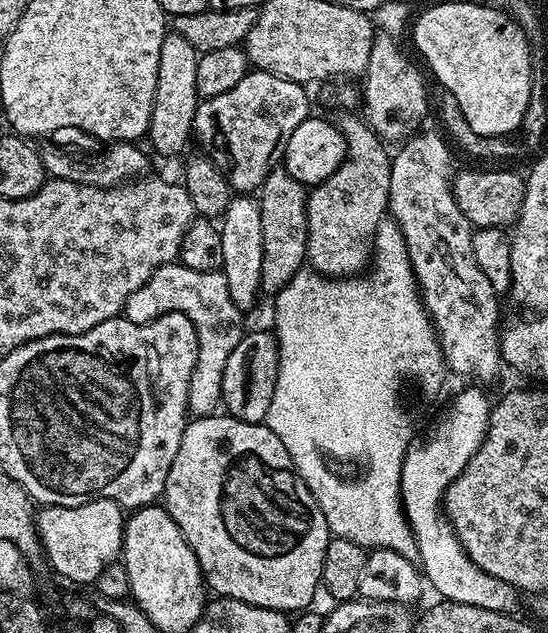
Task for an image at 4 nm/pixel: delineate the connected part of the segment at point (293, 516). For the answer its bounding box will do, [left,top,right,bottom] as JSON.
[162,412,330,612]

